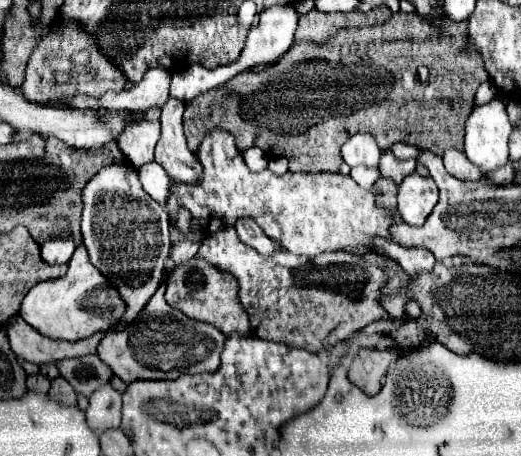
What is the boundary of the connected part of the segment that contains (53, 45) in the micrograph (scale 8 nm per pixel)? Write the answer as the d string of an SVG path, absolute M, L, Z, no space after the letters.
M61 21L57 23L57 27L45 33L33 49L21 93L27 99L43 103L57 101L59 97L73 97L79 93L99 99L107 91L121 91L125 83L125 73L113 67L113 63L109 63L109 59L101 55L95 39L89 37L77 21Z

